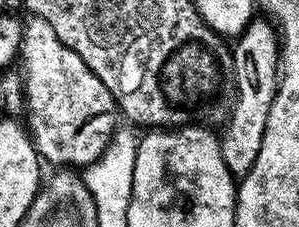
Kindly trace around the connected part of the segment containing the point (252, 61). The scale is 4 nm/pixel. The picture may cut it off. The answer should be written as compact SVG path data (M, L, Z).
M265 18L250 20L245 31L236 37L231 51L235 95L231 100L229 119L223 124L225 133L220 133L219 139L227 170L235 178L240 178L249 173L251 166L255 166L255 158L259 158L263 130L267 130L267 114L271 114L271 102L277 93L279 37L276 27Z

